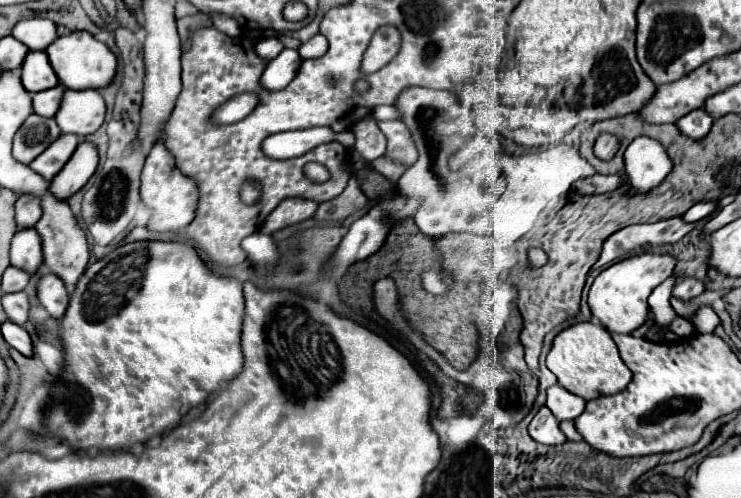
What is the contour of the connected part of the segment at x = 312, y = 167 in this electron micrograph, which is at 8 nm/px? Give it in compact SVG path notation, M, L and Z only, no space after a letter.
M310 162L304 167L305 175L314 182L326 182L330 179L330 173L323 165L316 162Z

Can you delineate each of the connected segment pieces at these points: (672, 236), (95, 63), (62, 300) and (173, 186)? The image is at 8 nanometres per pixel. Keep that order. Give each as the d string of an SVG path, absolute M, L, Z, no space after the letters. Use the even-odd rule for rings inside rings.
M708 215L700 221L694 223L686 223L682 221L682 217L674 217L674 219L664 219L664 221L656 221L656 223L646 223L646 225L630 225L624 227L616 233L612 233L602 247L602 255L598 259L598 263L592 265L592 269L604 267L608 263L612 263L614 259L636 251L640 247L654 247L654 245L666 245L666 243L676 243L680 241L686 233L690 233L696 227L702 227L708 219L712 219L714 215Z
M72 31L70 35L60 35L48 49L46 55L60 83L68 89L102 89L110 85L116 73L114 53L100 41L96 41L88 31Z
M48 273L40 277L40 281L36 283L36 295L38 295L40 305L48 311L50 317L60 319L66 313L68 293L66 293L64 283L56 275Z
M158 139L148 157L146 165L142 171L142 187L140 187L140 197L146 207L154 211L148 229L152 231L178 231L184 229L192 219L196 217L196 203L198 203L198 187L196 181L192 181L188 175L182 175L180 169L174 163L172 153L168 153L166 145L162 139Z

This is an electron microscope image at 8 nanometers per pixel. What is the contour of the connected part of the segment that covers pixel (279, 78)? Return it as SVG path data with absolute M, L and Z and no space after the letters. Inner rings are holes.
M284 49L276 59L272 59L266 65L266 69L262 73L262 87L266 87L266 89L286 87L294 79L300 63L302 63L302 59L300 59L298 51Z

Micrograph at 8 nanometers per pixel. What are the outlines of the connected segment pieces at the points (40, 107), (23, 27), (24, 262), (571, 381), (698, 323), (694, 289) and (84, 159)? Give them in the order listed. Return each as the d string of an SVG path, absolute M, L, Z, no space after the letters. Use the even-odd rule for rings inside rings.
M52 87L48 91L38 91L36 95L32 95L32 109L36 115L44 115L44 117L54 117L58 107L60 107L60 99L62 99L62 91L64 87Z
M34 17L16 23L16 27L12 29L12 37L22 41L30 51L44 51L58 35L54 21Z
M18 229L12 237L10 245L10 263L14 267L22 267L30 275L42 265L42 249L40 249L40 235L36 229Z
M596 321L576 323L562 331L554 339L554 345L546 357L546 367L556 375L558 385L564 385L564 389L574 391L584 401L592 401L604 395L616 395L632 379L632 371L620 359L612 335Z
M700 307L688 321L690 321L690 323L696 327L696 331L700 331L700 333L712 333L714 327L720 323L720 319L718 319L718 315L712 311L712 307Z
M684 279L684 281L676 283L676 287L672 289L672 297L682 299L682 301L690 301L690 299L698 297L700 293L704 293L704 283L698 279Z
M80 141L80 145L76 147L76 151L70 157L70 161L66 163L66 167L62 167L62 171L50 181L48 191L56 199L64 199L64 201L70 199L94 175L96 165L98 165L96 147L88 141Z

